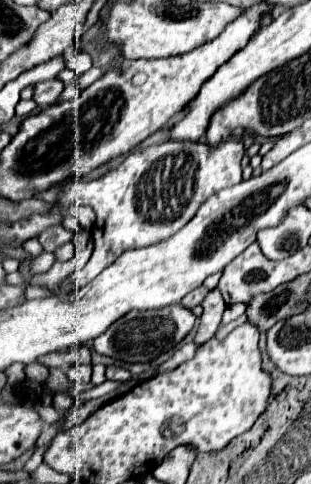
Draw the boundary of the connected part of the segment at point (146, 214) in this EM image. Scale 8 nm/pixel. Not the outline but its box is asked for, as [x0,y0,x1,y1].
[56,140,244,286]

